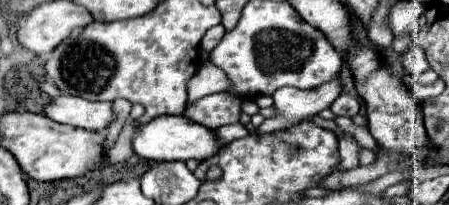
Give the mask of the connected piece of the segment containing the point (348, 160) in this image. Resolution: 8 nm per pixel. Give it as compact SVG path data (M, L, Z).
M338 136L338 140L340 140L340 158L342 158L340 170L358 166L358 156L362 146L354 140L354 136Z

